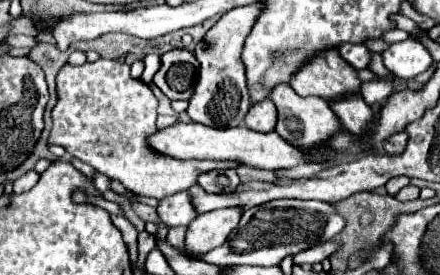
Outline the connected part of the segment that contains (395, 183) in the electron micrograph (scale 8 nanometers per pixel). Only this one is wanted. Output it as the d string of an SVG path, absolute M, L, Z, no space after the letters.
M398 176L391 178L386 184L386 190L388 194L395 196L400 189L405 187L410 183L410 179L406 176Z

